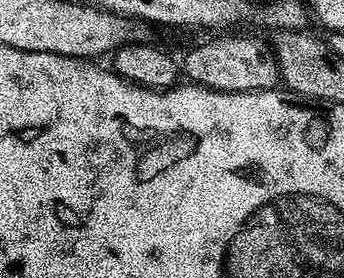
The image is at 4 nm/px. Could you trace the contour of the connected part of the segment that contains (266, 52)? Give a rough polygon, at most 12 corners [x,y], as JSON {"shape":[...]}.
{"shape":[[226,34],[182,56],[191,83],[266,92],[281,83],[271,47]]}

